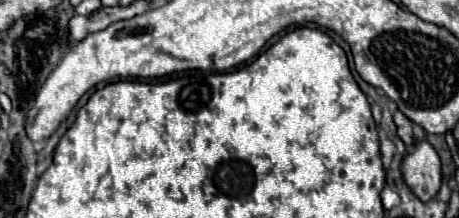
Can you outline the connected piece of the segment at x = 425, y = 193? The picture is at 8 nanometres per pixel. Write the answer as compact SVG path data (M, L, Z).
M417 142L415 144L415 152L407 154L403 158L401 170L403 170L403 178L405 178L407 186L415 192L415 196L421 202L431 202L437 196L437 192L441 188L441 160L439 160L435 148L429 142Z

